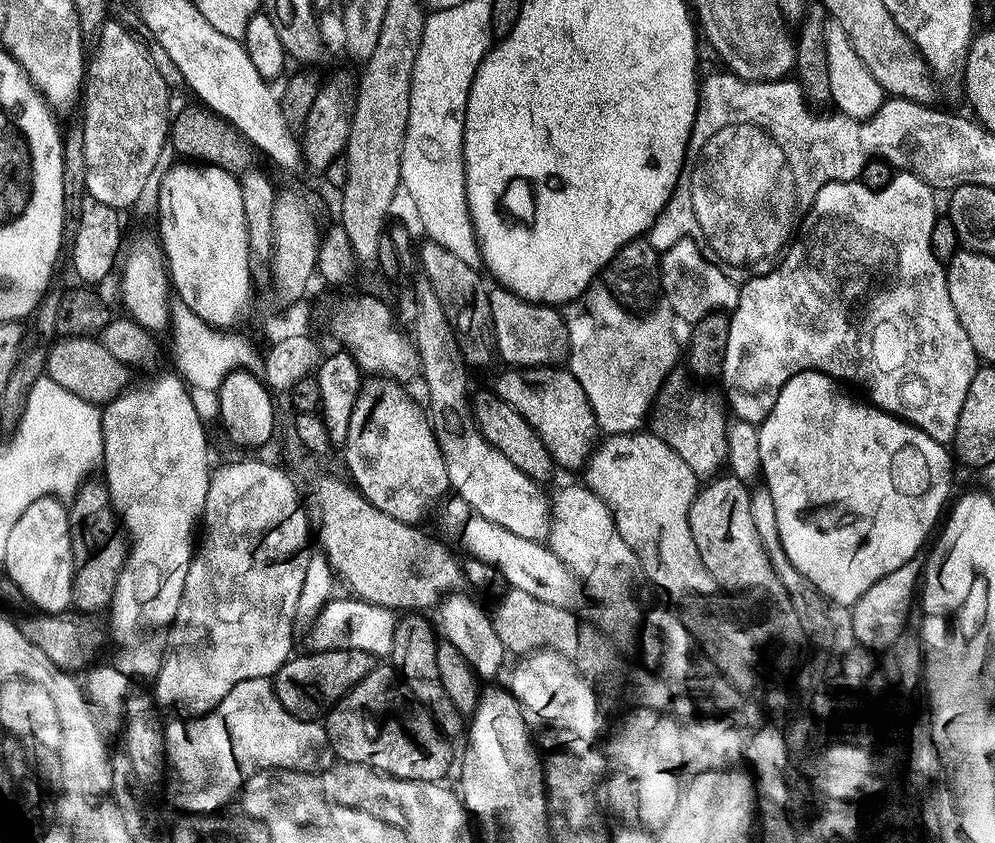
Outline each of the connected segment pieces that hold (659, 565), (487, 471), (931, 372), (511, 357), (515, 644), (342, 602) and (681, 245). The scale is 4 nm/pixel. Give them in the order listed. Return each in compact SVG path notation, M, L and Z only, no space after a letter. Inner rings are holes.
M637 430L627 434L612 434L601 439L588 457L582 469L583 483L608 508L614 520L622 542L636 556L639 571L669 600L671 611L686 626L693 641L708 655L708 660L717 668L723 679L733 688L748 694L756 684L756 656L758 647L753 643L750 634L743 628L734 615L725 593L714 582L714 578L702 566L702 558L698 554L698 546L694 546L694 538L690 534L690 506L698 491L698 479L693 470L679 457L670 446L664 444L662 438L656 437L652 431Z
M444 325L443 328L420 328L420 332L411 331L410 336L412 340L420 336L420 343L415 346L421 360L420 376L424 380L425 390L428 391L426 408L430 413L436 445L444 456L451 491L482 519L505 527L520 538L547 541L550 523L549 497L540 493L541 485L537 481L522 474L522 470L518 470L514 462L510 462L498 449L487 444L478 431L471 417L470 391L468 392L470 372L460 358L456 343L452 341L452 331ZM432 352L436 352L440 360L448 359L448 364L431 364L428 359Z
M897 171L881 188L863 188L860 182L839 180L833 184L827 184L818 189L812 198L812 204L804 213L798 224L798 231L802 234L802 242L812 244L814 252L802 262L802 248L791 243L786 251L779 257L780 265L773 272L765 276L752 276L744 285L739 286L731 305L732 314L728 319L728 333L725 342L725 358L722 380L724 380L724 392L728 395L728 404L732 407L731 415L737 420L745 420L759 426L770 414L782 386L799 372L821 372L832 377L841 385L857 384L860 388L868 391L867 399L875 407L884 412L891 412L902 420L920 428L929 436L941 442L951 441L955 430L958 414L962 408L962 402L966 400L966 390L970 390L970 382L974 378L978 367L978 357L972 349L972 341L968 334L962 330L957 320L952 304L946 298L942 287L942 264L936 261L932 253L932 227L936 224L936 208L932 205L933 189L929 188L915 172Z
M506 290L487 293L486 312L490 317L490 335L494 341L494 352L505 361L505 365L514 368L543 368L557 363L556 355L562 352L562 318L557 309L543 304L530 304Z
M509 587L502 596L495 601L496 609L490 612L494 633L504 647L505 653L519 658L527 656L529 652L547 650L559 652L561 648L568 648L575 643L574 627L578 621L575 611L559 609L548 602L542 602L523 590Z
M352 596L345 597L332 598L311 621L311 649L317 652L324 649L354 649L377 658L389 657L393 648L394 626L398 619L395 611Z
M679 239L667 251L661 253L656 268L660 278L660 292L667 308L678 318L693 324L704 315L727 307L734 296L734 286L724 278L723 269L709 260L689 239Z

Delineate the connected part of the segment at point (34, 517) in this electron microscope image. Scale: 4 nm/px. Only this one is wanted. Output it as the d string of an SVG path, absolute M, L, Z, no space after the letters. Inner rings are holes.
M43 496L14 522L2 550L6 576L20 588L33 609L64 614L72 603L72 539L68 533L68 509L55 496ZM61 504L61 505L60 505Z

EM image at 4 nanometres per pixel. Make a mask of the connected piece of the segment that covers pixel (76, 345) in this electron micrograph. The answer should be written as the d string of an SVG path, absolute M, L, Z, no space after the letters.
M66 336L48 348L46 375L58 382L62 390L70 390L70 394L78 394L78 398L97 406L108 404L129 387L128 372L129 365L118 362L118 358L101 346L99 339L91 336Z

